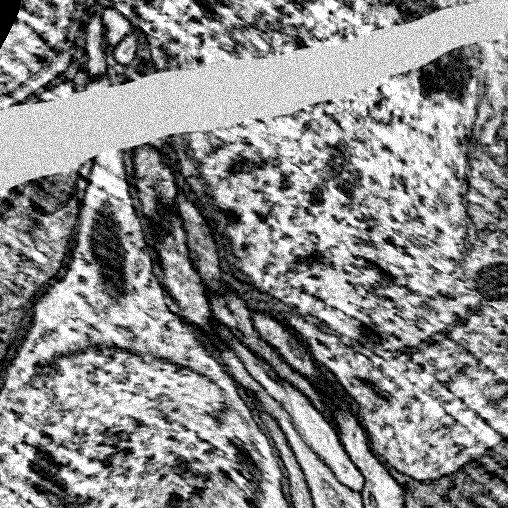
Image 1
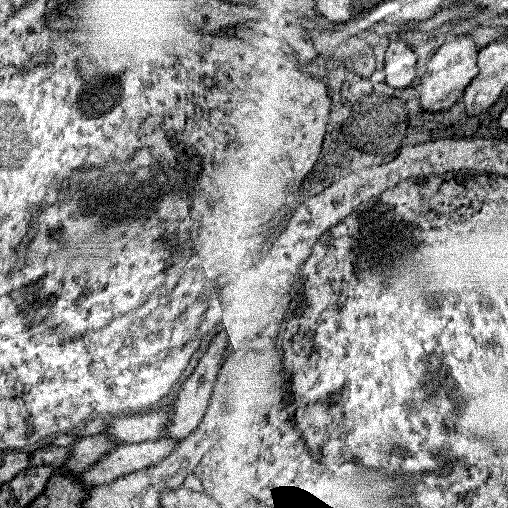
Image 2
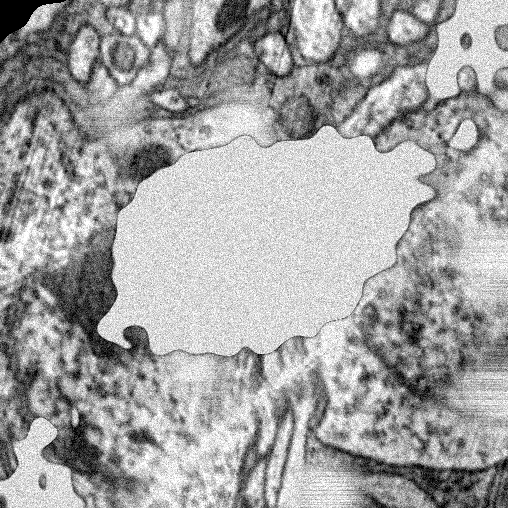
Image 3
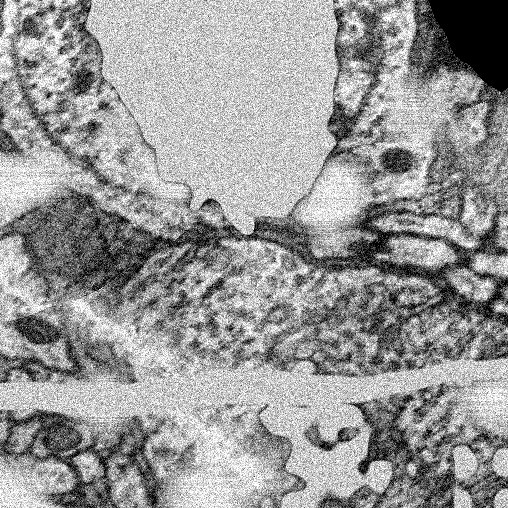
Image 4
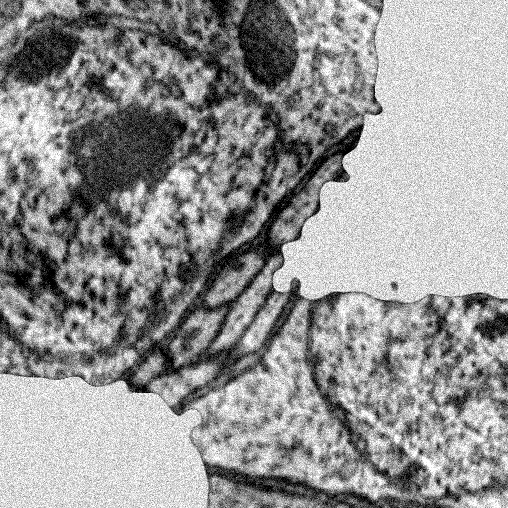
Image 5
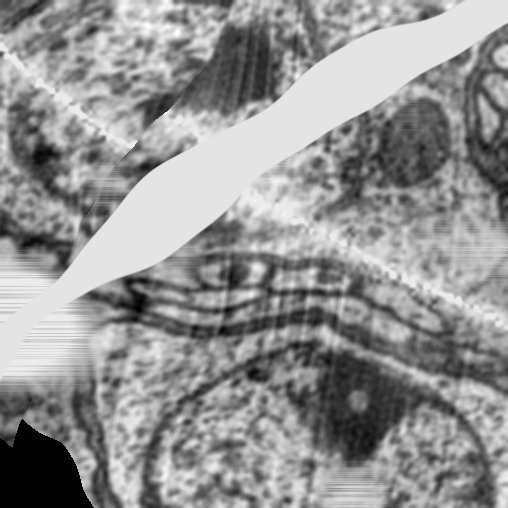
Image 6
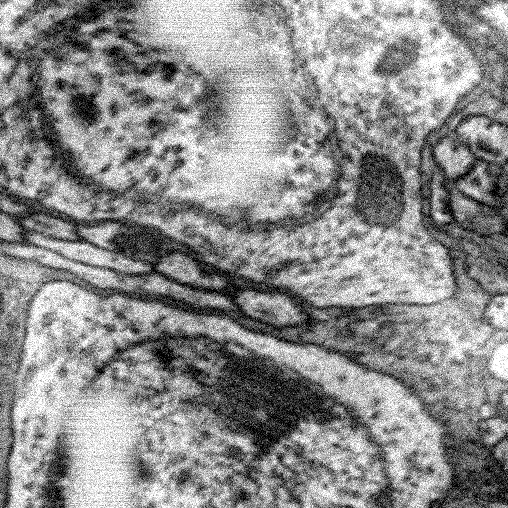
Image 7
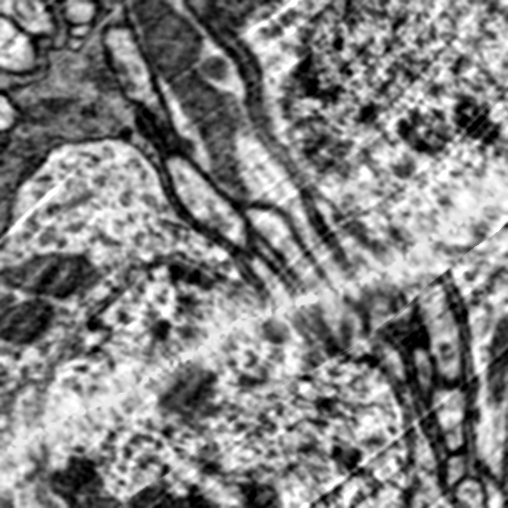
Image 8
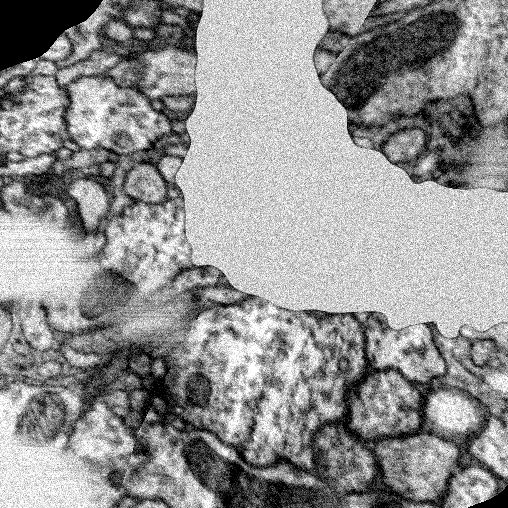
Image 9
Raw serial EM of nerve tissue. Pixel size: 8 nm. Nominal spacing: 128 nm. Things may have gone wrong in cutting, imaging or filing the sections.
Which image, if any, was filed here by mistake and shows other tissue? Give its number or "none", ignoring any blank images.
9

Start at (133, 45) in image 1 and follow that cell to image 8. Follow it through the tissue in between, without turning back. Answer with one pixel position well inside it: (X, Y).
(455, 469)

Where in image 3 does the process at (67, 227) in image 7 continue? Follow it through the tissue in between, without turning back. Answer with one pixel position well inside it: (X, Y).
(255, 491)

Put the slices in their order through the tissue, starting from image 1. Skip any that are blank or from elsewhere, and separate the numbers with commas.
1, 8, 5, 6, 7, 3, 2, 4

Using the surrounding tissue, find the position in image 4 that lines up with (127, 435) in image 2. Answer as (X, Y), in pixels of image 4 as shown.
(454, 272)

